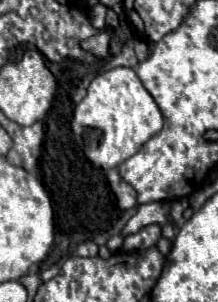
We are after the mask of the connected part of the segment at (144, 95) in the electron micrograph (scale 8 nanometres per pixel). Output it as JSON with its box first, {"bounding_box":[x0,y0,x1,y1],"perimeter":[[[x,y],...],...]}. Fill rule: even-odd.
{"bounding_box":[70,68,162,168],"perimeter":[[[112,68],[90,82],[70,126],[76,144],[94,166],[116,168],[162,130],[162,112],[132,68]]]}

